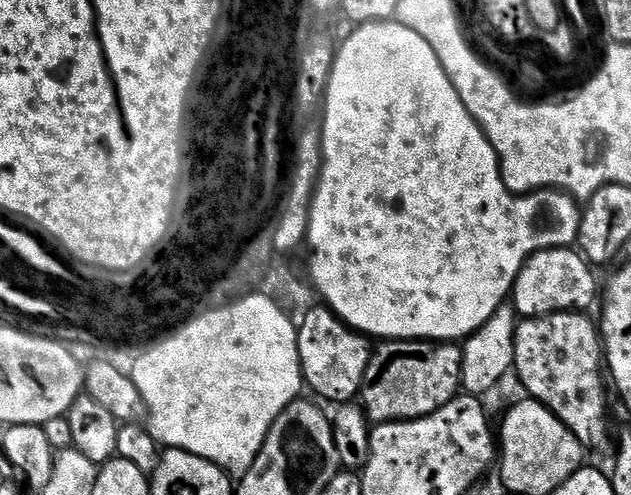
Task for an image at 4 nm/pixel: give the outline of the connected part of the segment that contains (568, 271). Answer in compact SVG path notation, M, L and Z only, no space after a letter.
M550 248L548 251L535 252L518 273L510 296L517 316L537 319L543 315L557 315L560 311L587 312L592 302L597 302L596 275L587 259L579 250Z

